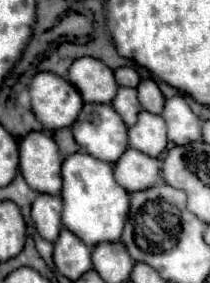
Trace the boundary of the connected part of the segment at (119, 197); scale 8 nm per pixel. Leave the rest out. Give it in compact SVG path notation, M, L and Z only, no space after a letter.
M77 151L63 161L61 176L62 224L71 233L79 235L91 249L95 243L113 243L115 239L121 239L129 211L129 193L115 181L113 165L103 163L85 151Z

